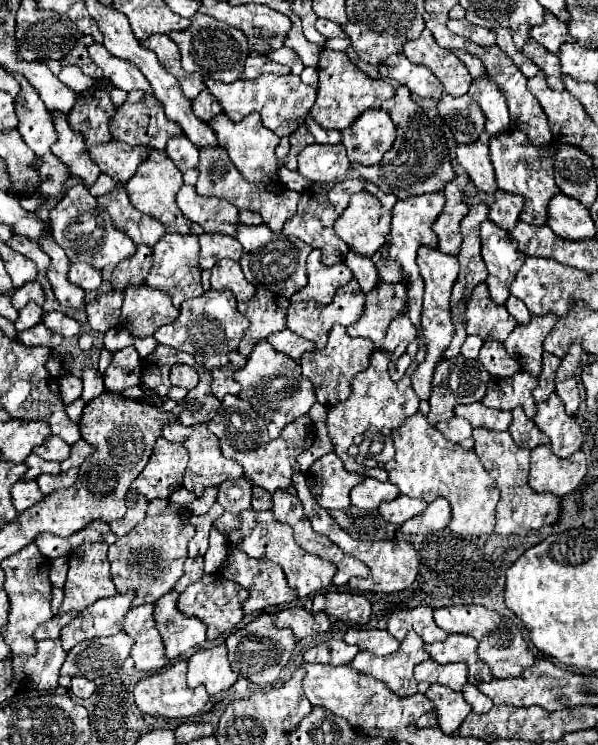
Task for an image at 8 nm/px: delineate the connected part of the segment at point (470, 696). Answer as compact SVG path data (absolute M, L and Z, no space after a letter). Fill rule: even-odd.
M467 683L465 687L463 687L463 695L465 695L465 701L473 707L473 711L475 713L487 713L487 711L491 711L491 707L493 707L493 701L487 697L487 695L483 695L475 685L471 685L471 683Z

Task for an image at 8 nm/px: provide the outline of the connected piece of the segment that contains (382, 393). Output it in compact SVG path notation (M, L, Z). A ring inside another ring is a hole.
M377 349L371 357L371 365L361 371L359 375L355 375L351 379L351 387L353 387L353 393L351 397L345 401L345 403L339 403L339 405L333 405L329 411L327 411L327 427L329 427L329 437L335 445L335 453L343 459L345 463L345 469L347 471L353 471L353 473L359 473L359 475L365 475L365 477L373 477L373 479L379 479L379 481L387 481L387 473L383 467L375 467L375 469L369 469L365 465L359 465L349 453L347 449L353 445L353 439L357 435L365 435L371 427L389 427L389 429L397 429L407 417L385 417L385 407L381 407L381 401L415 401L415 409L419 407L419 397L415 395L413 387L411 387L411 379L409 377L403 377L401 381L391 381L389 373L387 373L387 365L389 365L389 355L383 353L383 349Z

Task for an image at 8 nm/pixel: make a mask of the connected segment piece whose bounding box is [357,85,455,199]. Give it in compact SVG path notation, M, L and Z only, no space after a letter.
M399 85L395 89L393 107L389 109L389 115L397 127L397 141L391 147L391 151L385 153L379 165L373 165L373 167L357 165L357 171L361 173L361 177L375 183L383 193L393 193L397 199L443 191L445 185L455 177L455 173L451 169L449 149L447 149L445 135L441 131L441 123L437 119L431 119L411 99L411 93L405 85Z

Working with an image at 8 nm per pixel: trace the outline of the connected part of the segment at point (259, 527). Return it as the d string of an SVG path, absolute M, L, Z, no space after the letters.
M255 509L243 511L241 527L231 531L227 535L227 539L229 539L229 543L233 543L241 551L245 551L249 557L271 561L271 563L279 565L289 581L289 587L297 593L297 597L307 597L307 595L323 591L327 585L331 585L331 579L337 571L337 567L333 563L301 549L293 539L293 529L289 525L279 523L271 511L255 511Z

